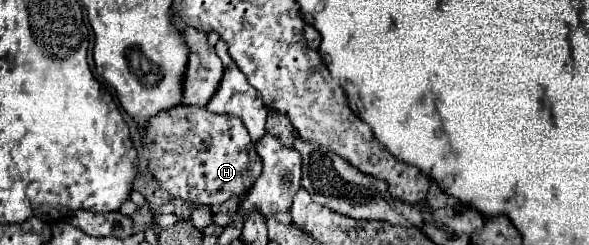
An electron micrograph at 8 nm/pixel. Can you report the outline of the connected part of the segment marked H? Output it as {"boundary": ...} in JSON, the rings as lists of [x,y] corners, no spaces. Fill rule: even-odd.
{"boundary":[[[177,105],[157,113],[147,121],[145,147],[149,149],[149,173],[153,179],[173,197],[197,205],[221,205],[233,197],[239,197],[261,175],[261,159],[243,123],[229,115],[213,115],[205,107]]]}

